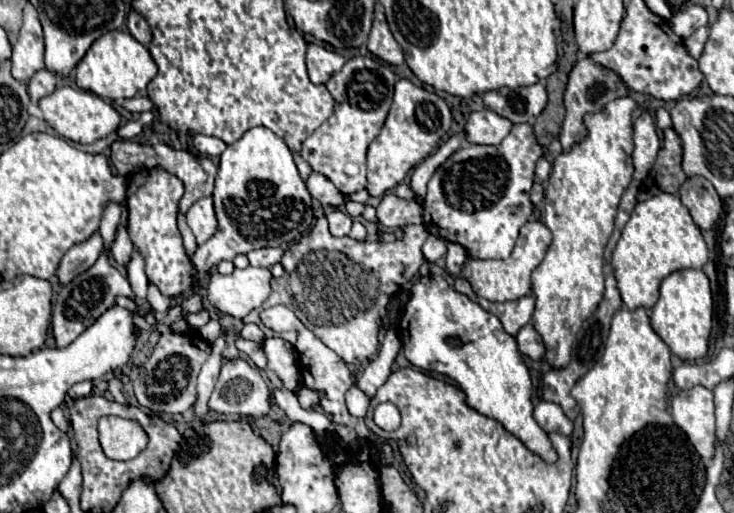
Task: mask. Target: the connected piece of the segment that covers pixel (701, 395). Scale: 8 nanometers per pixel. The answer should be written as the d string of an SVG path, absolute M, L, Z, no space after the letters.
M691 387L679 391L671 399L673 419L685 431L693 447L703 459L715 455L715 403L713 391L707 387Z

